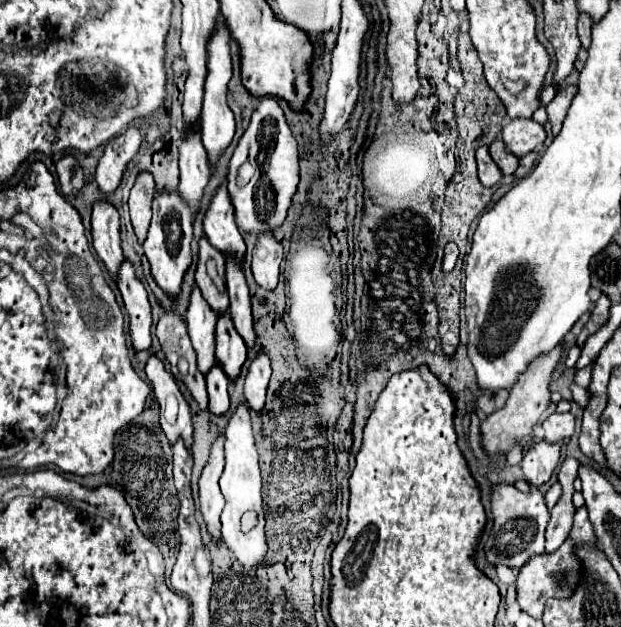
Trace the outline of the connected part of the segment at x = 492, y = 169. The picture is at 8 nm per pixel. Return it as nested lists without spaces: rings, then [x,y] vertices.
[[[481,145],[477,149],[477,167],[479,167],[479,181],[485,187],[493,187],[501,179],[501,171],[497,163],[491,159],[487,145]]]

